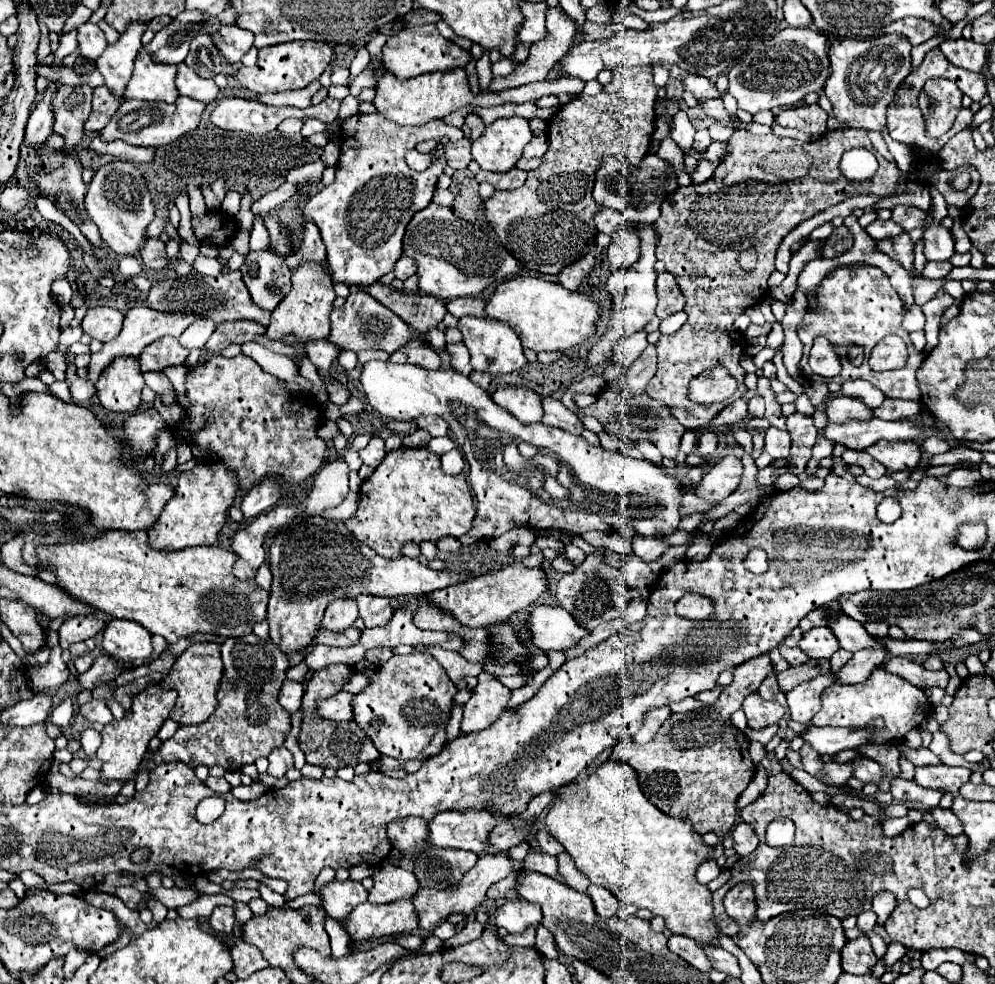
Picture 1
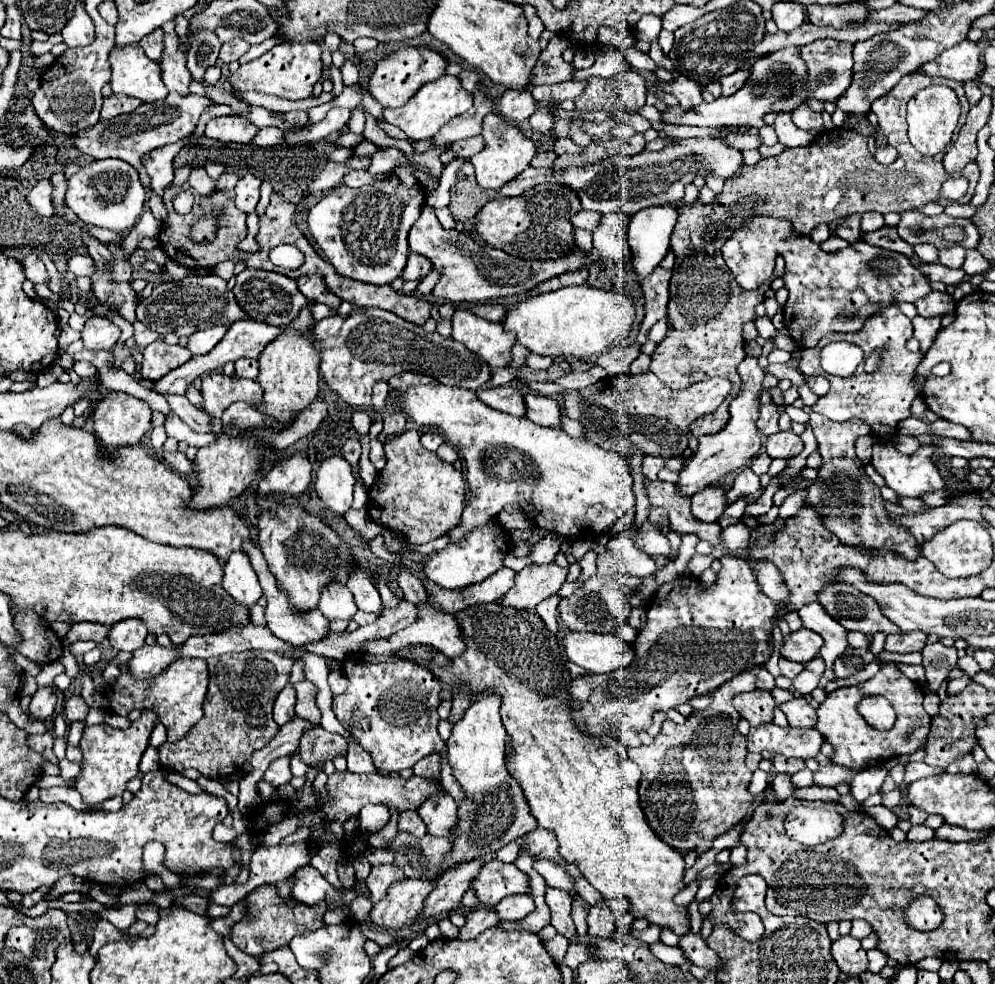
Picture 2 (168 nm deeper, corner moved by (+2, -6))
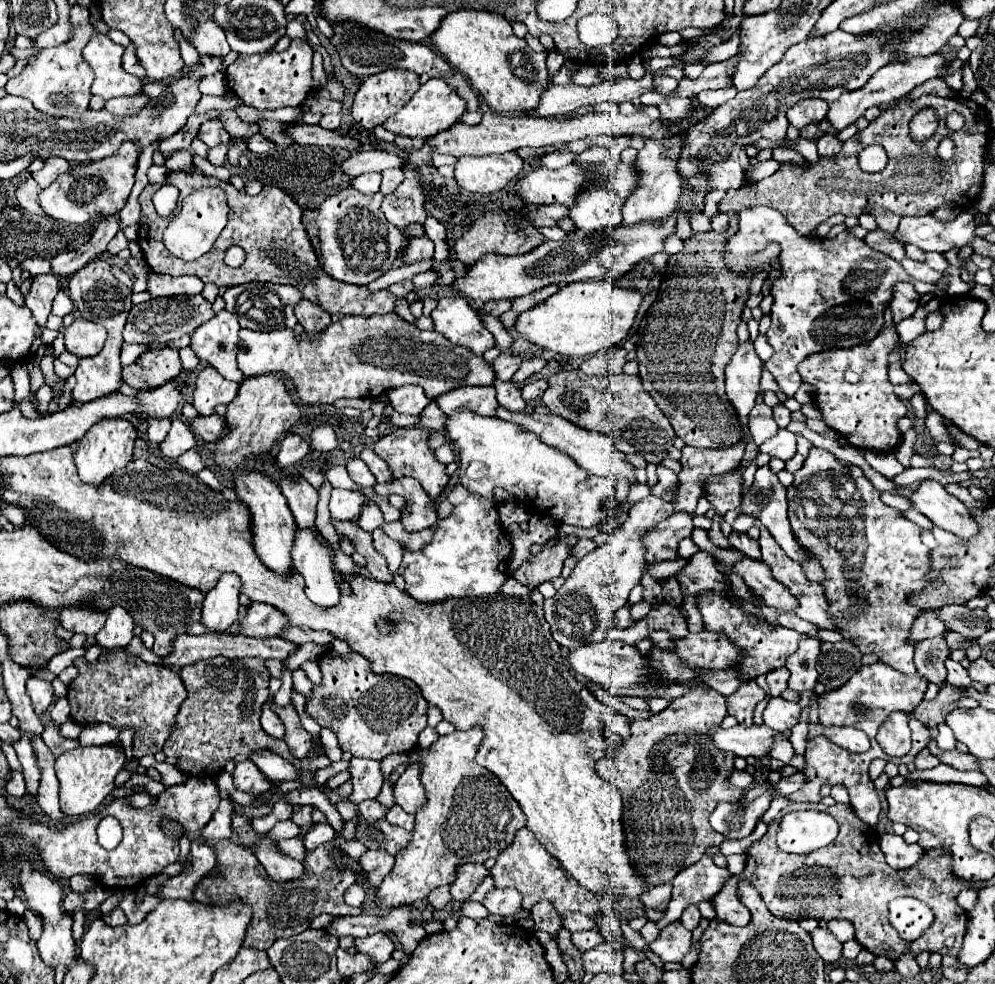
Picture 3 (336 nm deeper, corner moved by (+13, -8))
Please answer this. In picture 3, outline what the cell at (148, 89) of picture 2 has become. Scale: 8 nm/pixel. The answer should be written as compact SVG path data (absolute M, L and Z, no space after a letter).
M107 35L91 37L89 45L83 49L83 57L95 71L95 81L91 93L103 99L123 97L123 95L141 95L145 79L139 79L123 69L125 47L113 43Z

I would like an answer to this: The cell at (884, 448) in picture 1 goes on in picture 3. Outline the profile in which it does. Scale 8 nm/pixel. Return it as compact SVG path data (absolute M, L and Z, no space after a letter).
M921 481L917 489L911 491L907 497L911 507L927 515L935 525L943 527L945 531L959 535L959 537L971 537L977 533L975 521L971 521L967 507L949 495L941 483L937 481Z

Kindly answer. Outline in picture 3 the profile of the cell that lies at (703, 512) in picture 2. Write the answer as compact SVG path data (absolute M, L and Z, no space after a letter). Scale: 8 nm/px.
M673 513L669 519L661 521L655 527L655 533L649 533L645 537L649 563L681 559L677 553L677 543L685 537L691 537L691 531L693 517L689 513Z

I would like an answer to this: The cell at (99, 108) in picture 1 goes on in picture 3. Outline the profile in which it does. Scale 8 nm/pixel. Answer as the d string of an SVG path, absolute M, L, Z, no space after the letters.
M139 95L139 97L113 97L105 101L105 111L113 113L113 115L135 115L139 113L139 109L143 109L143 105L147 105L149 97L147 95Z

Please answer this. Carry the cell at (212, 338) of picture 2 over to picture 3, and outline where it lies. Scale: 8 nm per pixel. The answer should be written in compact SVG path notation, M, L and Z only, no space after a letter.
M223 309L191 335L189 347L199 359L213 365L223 377L241 383L243 373L235 365L235 345L239 343L237 333L237 317Z

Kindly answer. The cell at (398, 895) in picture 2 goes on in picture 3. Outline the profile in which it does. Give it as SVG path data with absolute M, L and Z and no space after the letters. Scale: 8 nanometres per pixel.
M473 725L467 731L453 731L451 735L439 737L429 749L413 753L391 754L385 759L399 759L399 763L408 764L423 761L423 785L427 789L427 805L415 815L413 843L399 853L395 859L393 871L379 885L375 895L375 905L379 909L393 909L405 903L423 901L435 887L451 885L455 881L457 867L463 863L485 863L489 857L497 857L515 837L515 831L525 827L525 817L505 785L487 769L475 763L479 743L483 741L483 725Z

